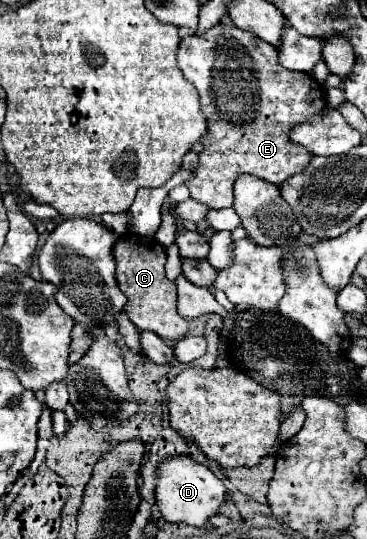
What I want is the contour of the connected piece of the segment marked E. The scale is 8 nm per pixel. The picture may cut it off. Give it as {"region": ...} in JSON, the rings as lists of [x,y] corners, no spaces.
{"region":[[[221,21],[217,23],[215,27],[211,27],[209,31],[205,33],[193,33],[189,37],[183,37],[181,43],[179,43],[179,51],[177,51],[177,65],[179,69],[183,71],[183,75],[197,87],[199,91],[199,97],[201,97],[201,109],[207,117],[207,133],[203,135],[201,143],[203,143],[203,151],[199,153],[199,163],[197,167],[193,169],[193,177],[185,183],[191,191],[191,199],[211,207],[211,209],[221,209],[221,207],[231,207],[233,205],[233,181],[243,175],[243,173],[249,173],[249,175],[255,175],[267,183],[273,183],[273,185],[281,185],[281,181],[289,179],[291,175],[295,173],[301,173],[305,169],[305,165],[309,165],[311,161],[311,153],[305,153],[305,149],[301,149],[299,145],[293,145],[289,141],[289,131],[297,125],[297,123],[303,123],[307,121],[307,117],[311,117],[313,113],[323,113],[327,101],[325,101],[325,93],[323,93],[323,87],[309,75],[309,73],[297,73],[297,71],[289,71],[289,69],[281,69],[281,65],[277,65],[277,49],[265,41],[261,41],[259,37],[247,33],[247,31],[241,31],[239,27],[235,27],[231,21]]]}

